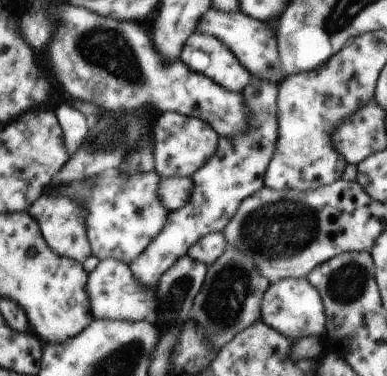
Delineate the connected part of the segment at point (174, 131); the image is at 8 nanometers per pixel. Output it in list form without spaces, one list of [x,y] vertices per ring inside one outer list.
[[[163,112],[153,117],[157,123],[153,123],[151,132],[152,147],[154,149],[154,167],[161,178],[167,177],[185,177],[191,178],[195,171],[198,171],[214,154],[218,143],[218,134],[205,122],[197,116],[185,116],[174,112]]]

